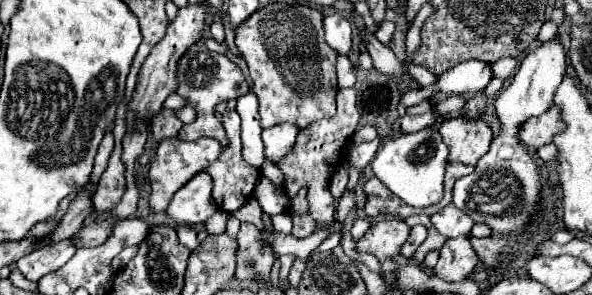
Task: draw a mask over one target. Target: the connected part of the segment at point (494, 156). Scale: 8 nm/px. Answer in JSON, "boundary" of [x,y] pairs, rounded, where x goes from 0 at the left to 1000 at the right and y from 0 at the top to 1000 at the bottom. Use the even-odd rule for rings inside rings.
{"boundary":[[[948,139],[934,146],[914,146],[910,159],[897,166],[887,200],[880,207],[863,288],[856,302],[850,302],[840,336],[836,336],[836,376],[843,397],[843,458],[829,478],[829,505],[809,539],[809,553],[802,559],[802,580],[789,600],[772,607],[772,620],[765,627],[765,695],[772,708],[779,708],[785,729],[792,729],[802,756],[816,756],[823,769],[829,769],[836,790],[887,790],[890,769],[897,756],[907,749],[907,722],[914,715],[914,647],[917,647],[917,620],[914,620],[914,593],[910,593],[910,566],[904,553],[904,539],[894,525],[894,505],[880,485],[877,471],[877,437],[887,417],[887,403],[907,397],[914,383],[921,383],[927,363],[934,363],[934,322],[941,308],[941,295],[948,288],[948,268],[954,261],[954,234],[958,214],[954,207],[954,173]]]}

